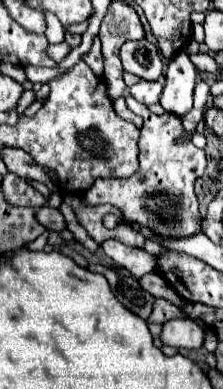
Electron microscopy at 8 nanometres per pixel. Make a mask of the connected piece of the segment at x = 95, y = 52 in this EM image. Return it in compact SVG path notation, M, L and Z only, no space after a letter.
M99 35L93 37L93 47L83 57L83 61L95 71L95 75L101 75L103 73L103 59L101 59L101 41L99 41Z

